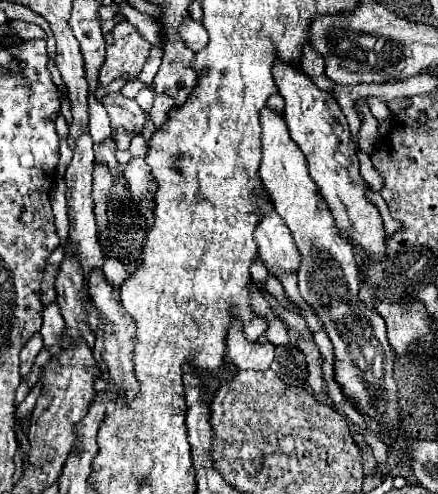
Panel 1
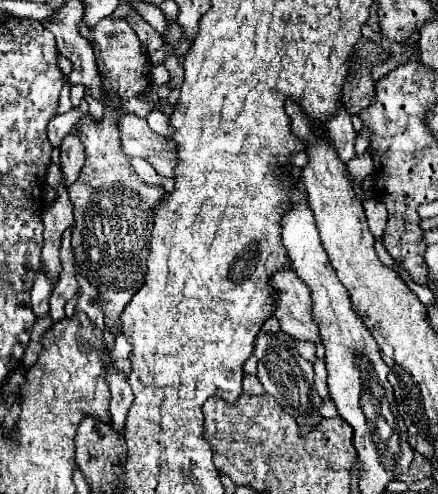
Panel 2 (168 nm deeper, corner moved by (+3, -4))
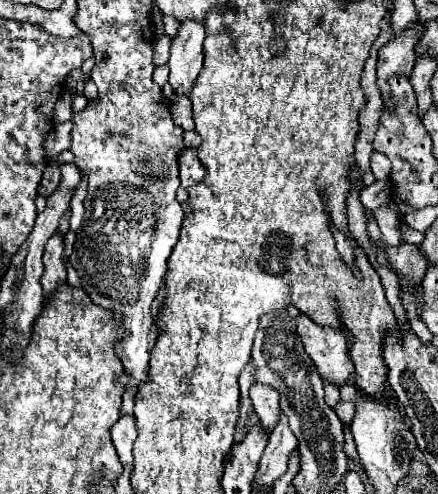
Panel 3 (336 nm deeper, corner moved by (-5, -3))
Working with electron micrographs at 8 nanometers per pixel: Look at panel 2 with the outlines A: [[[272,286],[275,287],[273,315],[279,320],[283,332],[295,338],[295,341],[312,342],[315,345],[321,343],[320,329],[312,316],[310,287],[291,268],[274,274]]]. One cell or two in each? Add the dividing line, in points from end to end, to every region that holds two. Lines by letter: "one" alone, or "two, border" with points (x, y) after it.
A: one

